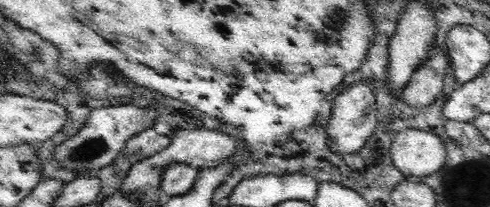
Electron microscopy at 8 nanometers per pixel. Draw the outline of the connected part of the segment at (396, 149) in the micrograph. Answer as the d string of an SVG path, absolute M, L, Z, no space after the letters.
M405 128L391 143L391 160L406 176L421 178L438 172L447 158L447 147L434 133Z

